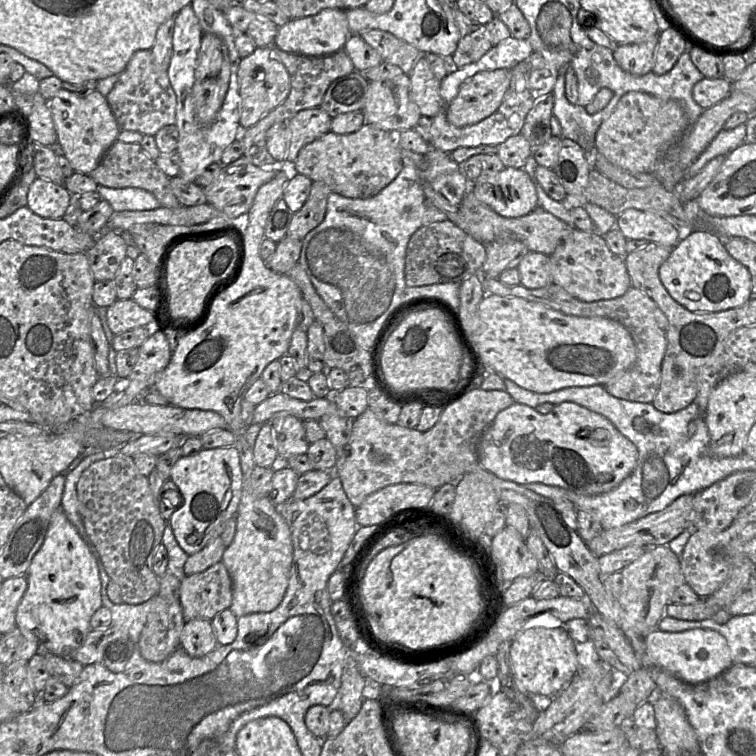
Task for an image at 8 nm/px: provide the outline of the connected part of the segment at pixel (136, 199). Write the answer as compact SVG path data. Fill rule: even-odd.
M98 185L97 191L115 212L153 210L161 206L152 193L141 188L110 188Z

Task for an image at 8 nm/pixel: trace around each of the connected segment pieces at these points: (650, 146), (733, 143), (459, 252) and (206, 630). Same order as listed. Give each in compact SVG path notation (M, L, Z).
M643 92L623 95L611 115L598 128L594 145L612 164L636 173L652 173L659 160L670 150L669 143L688 129L688 117L681 105L674 100L664 100Z
M746 125L720 131L700 156L687 168L687 176L698 173L711 159L726 156L742 145L746 137Z
M450 220L434 222L420 227L409 239L405 257L405 281L408 286L424 286L435 283L462 283L477 271L486 260L486 244L476 240Z
M191 619L185 622L180 636L180 647L190 656L205 656L218 645L210 620Z

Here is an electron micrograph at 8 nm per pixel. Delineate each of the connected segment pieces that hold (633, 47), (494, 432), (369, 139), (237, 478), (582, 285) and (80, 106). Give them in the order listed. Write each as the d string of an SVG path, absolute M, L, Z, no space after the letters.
M658 35L636 44L618 44L613 52L617 64L625 72L643 76L653 71Z
M514 402L499 412L483 432L477 450L478 463L500 479L520 485L542 483L588 496L606 493L618 486L634 471L637 459L636 446L607 418L572 402L554 405L547 414Z
M367 122L350 134L329 131L302 147L293 163L298 173L313 182L325 182L332 193L353 199L367 198L390 184L403 168L395 134Z
M236 446L213 449L180 457L170 472L172 480L183 496L183 504L169 518L179 546L192 555L219 537L226 523L235 518L242 497L243 473L240 451Z
M574 228L549 257L551 283L579 300L593 302L613 299L624 295L631 288L624 258L613 253L604 237L595 230Z
M60 89L53 98L46 101L48 101L48 106L52 112L57 142L62 147L64 155L68 158L75 171L89 175L98 166L107 150L117 141L120 132L117 120L106 97L96 89L88 94Z

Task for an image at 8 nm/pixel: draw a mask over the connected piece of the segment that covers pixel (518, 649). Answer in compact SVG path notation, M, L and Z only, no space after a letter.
M531 627L520 631L510 645L516 683L522 693L556 696L576 675L575 643L563 627Z

